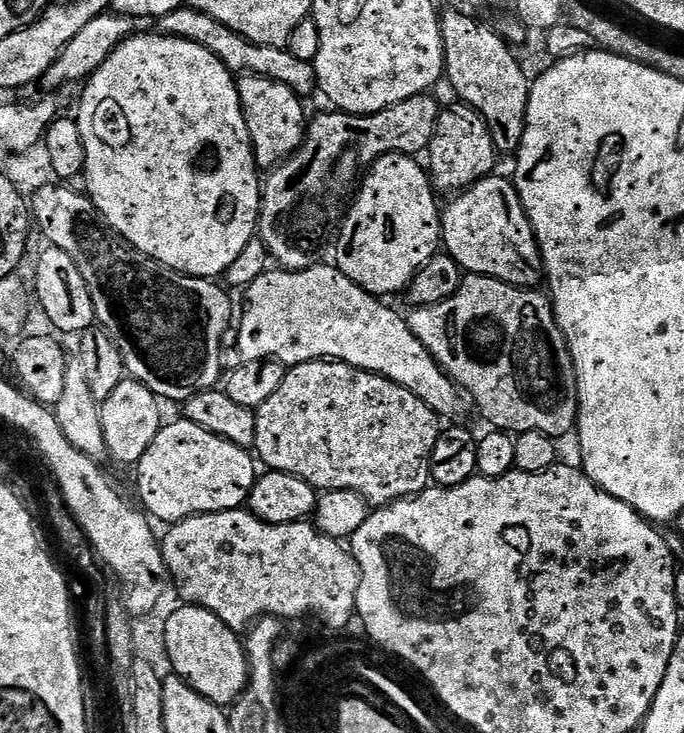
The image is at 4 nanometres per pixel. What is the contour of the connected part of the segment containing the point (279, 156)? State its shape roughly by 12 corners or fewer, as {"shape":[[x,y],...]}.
{"shape":[[241,75],[256,167],[300,151],[305,101],[290,86]]}

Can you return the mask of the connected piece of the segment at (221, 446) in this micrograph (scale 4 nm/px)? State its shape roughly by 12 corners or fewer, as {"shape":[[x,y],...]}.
{"shape":[[194,422],[165,423],[135,465],[168,526],[244,508],[257,461]]}

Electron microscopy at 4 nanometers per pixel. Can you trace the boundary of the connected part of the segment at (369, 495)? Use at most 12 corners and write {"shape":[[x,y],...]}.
{"shape":[[338,360],[256,409],[265,469],[387,506],[429,487],[442,424]]}

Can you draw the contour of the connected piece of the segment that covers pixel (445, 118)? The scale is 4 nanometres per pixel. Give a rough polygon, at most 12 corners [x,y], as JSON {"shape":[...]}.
{"shape":[[467,104],[441,111],[426,164],[440,194],[497,171],[486,122]]}

